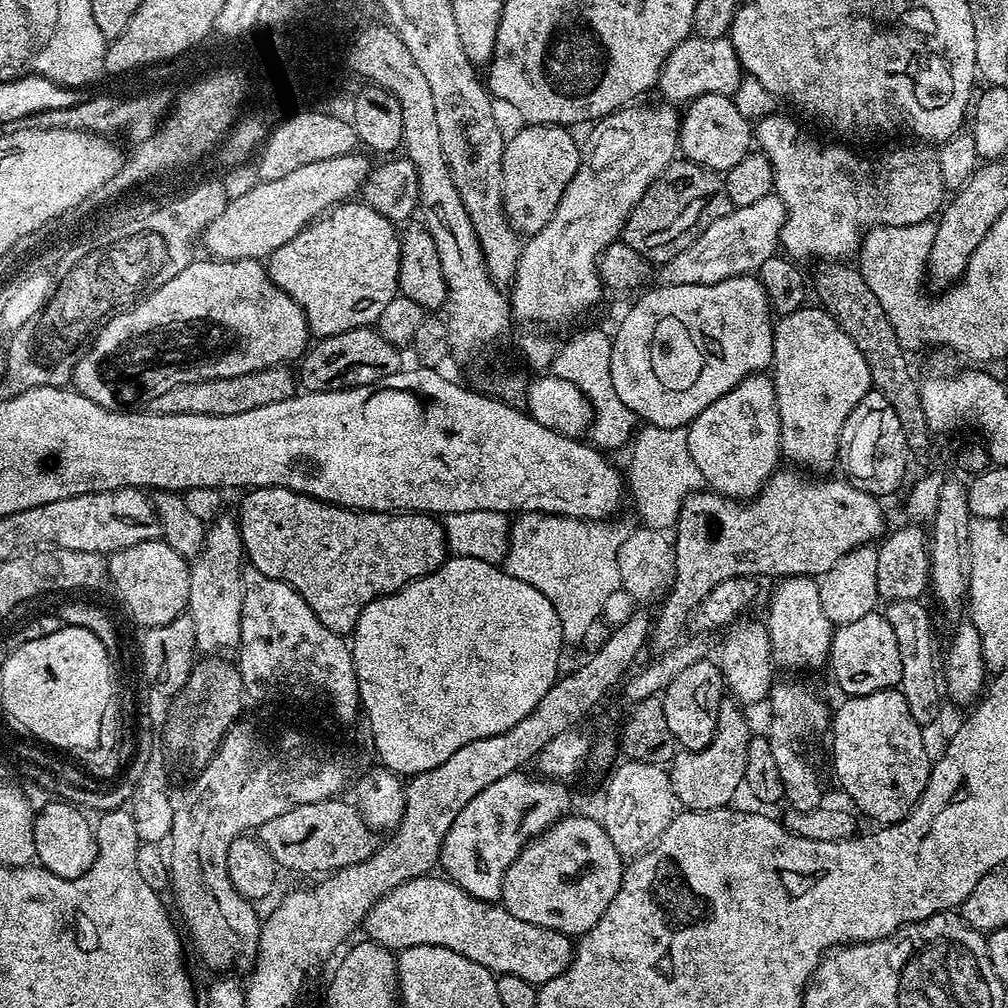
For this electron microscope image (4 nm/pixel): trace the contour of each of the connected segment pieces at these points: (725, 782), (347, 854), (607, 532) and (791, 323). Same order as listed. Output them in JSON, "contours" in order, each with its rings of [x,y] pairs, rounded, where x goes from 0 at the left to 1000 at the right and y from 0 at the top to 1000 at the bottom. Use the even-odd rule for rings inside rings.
{"contours":[[[[715,697],[710,727],[700,741],[691,746],[675,744],[668,750],[663,771],[668,791],[676,803],[699,806],[720,802],[727,797],[730,785],[735,785],[740,768],[740,744],[748,726],[742,723],[742,714],[733,704],[729,697]]],[[[338,792],[313,794],[311,798],[291,798],[280,808],[268,812],[256,822],[256,832],[262,842],[269,847],[279,862],[287,861],[290,865],[317,865],[328,867],[343,859],[351,859],[369,848],[371,825],[357,810],[352,797],[345,798]]],[[[517,508],[507,517],[504,550],[499,556],[499,563],[510,573],[530,581],[530,585],[538,585],[538,589],[546,593],[546,601],[554,605],[554,617],[558,617],[561,640],[577,639],[584,620],[596,614],[601,593],[615,583],[613,546],[621,528],[605,519],[570,516],[567,512],[550,512],[547,508]]],[[[799,304],[793,306],[790,310],[785,310],[779,313],[773,314],[768,321],[768,351],[764,362],[764,372],[766,382],[770,388],[770,406],[772,407],[772,419],[774,420],[774,446],[779,457],[787,456],[790,460],[799,460],[802,464],[807,464],[810,470],[817,470],[825,459],[830,459],[833,450],[833,432],[835,431],[835,423],[839,423],[839,415],[843,415],[843,407],[847,407],[847,403],[851,403],[851,399],[855,399],[855,395],[866,384],[864,379],[863,367],[860,365],[859,356],[855,355],[855,350],[847,339],[843,337],[835,323],[827,317],[821,310],[813,304]]]]}

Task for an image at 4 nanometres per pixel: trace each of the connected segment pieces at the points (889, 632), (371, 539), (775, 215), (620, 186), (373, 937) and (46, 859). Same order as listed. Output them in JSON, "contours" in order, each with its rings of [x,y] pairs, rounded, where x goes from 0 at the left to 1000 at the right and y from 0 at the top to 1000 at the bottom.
{"contours":[[[[867,606],[859,613],[832,620],[825,629],[820,662],[825,663],[830,681],[841,692],[888,684],[895,673],[895,653],[891,653],[891,637],[881,614]]],[[[251,484],[243,487],[241,492],[242,497],[238,500],[238,508],[236,507],[236,519],[245,559],[253,566],[288,580],[304,597],[304,601],[308,601],[308,605],[312,605],[315,617],[319,617],[319,621],[323,621],[323,625],[334,627],[339,632],[344,632],[353,624],[355,613],[364,599],[371,597],[377,591],[386,591],[388,587],[394,587],[396,583],[403,582],[406,577],[413,575],[416,571],[427,570],[431,564],[436,563],[440,559],[446,548],[440,533],[439,519],[429,510],[420,508],[363,508],[348,504],[338,504],[336,500],[325,500],[321,496],[313,496],[310,492],[302,492],[299,488],[293,488],[287,484]]],[[[772,193],[752,196],[744,204],[727,205],[716,216],[704,220],[696,232],[681,248],[669,252],[649,270],[652,283],[709,282],[721,274],[740,274],[753,271],[760,256],[771,253],[774,246],[774,229],[780,216],[780,204]]],[[[655,101],[652,107],[620,105],[613,110],[590,120],[582,128],[583,136],[575,143],[573,169],[562,185],[546,220],[530,233],[519,239],[516,252],[512,255],[510,269],[506,275],[506,287],[502,297],[509,314],[524,321],[556,321],[567,317],[587,306],[595,298],[597,279],[595,276],[595,254],[606,242],[616,237],[619,219],[627,211],[627,205],[649,181],[651,175],[673,155],[675,141],[676,112],[666,102]]],[[[426,867],[424,869],[415,869],[410,873],[399,875],[386,885],[382,886],[373,898],[365,904],[363,910],[363,921],[365,919],[366,934],[379,938],[380,940],[386,942],[396,942],[398,940],[406,940],[407,938],[438,938],[442,942],[450,942],[454,946],[458,946],[462,950],[466,950],[466,954],[474,954],[474,958],[478,958],[482,962],[486,962],[490,966],[501,968],[502,966],[514,966],[514,970],[522,970],[522,974],[530,977],[538,977],[546,974],[550,970],[554,970],[562,962],[562,958],[565,958],[567,953],[567,945],[569,943],[568,930],[546,923],[542,919],[530,919],[530,915],[518,915],[518,911],[510,911],[510,907],[506,907],[495,896],[475,893],[467,889],[461,881],[456,881],[449,873],[441,871],[437,867]]],[[[56,792],[53,798],[35,807],[32,822],[34,823],[34,843],[39,860],[46,862],[63,873],[72,873],[89,859],[93,859],[97,844],[97,825],[89,814],[83,811],[84,807],[76,799]]]]}

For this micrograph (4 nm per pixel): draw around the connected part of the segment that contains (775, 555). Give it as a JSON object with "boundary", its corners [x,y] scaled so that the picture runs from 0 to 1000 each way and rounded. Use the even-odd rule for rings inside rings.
{"boundary":[[[771,466],[749,494],[735,500],[705,486],[689,487],[680,494],[669,523],[669,574],[662,584],[663,592],[655,608],[649,611],[649,635],[651,631],[655,645],[668,642],[676,634],[675,626],[680,626],[683,612],[708,581],[728,575],[731,571],[813,573],[823,565],[827,550],[846,548],[849,544],[872,537],[878,531],[877,504],[873,501],[876,499],[870,493],[851,486],[840,475],[817,475],[821,474],[810,474],[805,480],[802,476],[794,476],[790,468]]]}

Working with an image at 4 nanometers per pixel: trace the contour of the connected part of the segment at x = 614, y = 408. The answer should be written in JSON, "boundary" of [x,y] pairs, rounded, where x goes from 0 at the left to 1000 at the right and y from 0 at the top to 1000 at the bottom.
{"boundary":[[[583,325],[560,342],[557,340],[548,354],[546,369],[562,379],[569,379],[569,383],[573,383],[573,387],[577,387],[577,391],[587,400],[589,420],[585,426],[585,435],[590,443],[596,446],[615,444],[628,436],[633,415],[623,406],[621,399],[613,395],[613,387],[609,387],[607,333],[604,330],[599,330],[595,325]]]}

